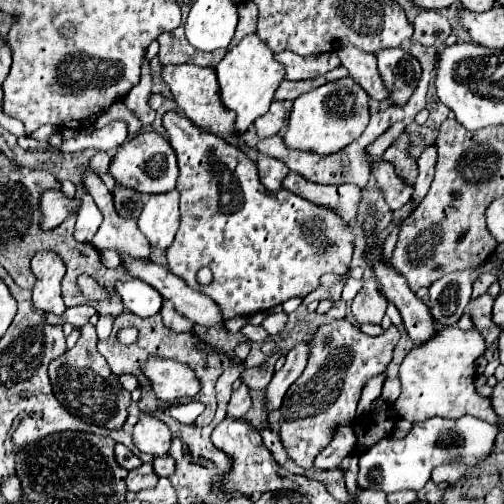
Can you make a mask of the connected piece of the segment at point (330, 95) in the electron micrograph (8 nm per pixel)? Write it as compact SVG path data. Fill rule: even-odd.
M337 79L333 83L325 83L315 91L309 91L293 101L293 109L289 115L289 125L283 135L287 149L309 151L317 155L333 155L339 149L347 147L355 141L369 123L369 95L351 79Z

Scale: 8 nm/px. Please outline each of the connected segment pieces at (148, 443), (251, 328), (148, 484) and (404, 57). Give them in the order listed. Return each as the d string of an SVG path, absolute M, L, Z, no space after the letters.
M141 415L133 429L133 445L141 453L149 453L153 457L167 455L171 445L169 427L151 415Z
M245 323L241 327L241 335L247 341L259 341L259 343L263 343L267 339L267 331L261 325L251 325L251 323Z
M143 463L141 467L129 471L127 479L125 479L125 485L127 485L127 491L131 493L139 493L143 489L153 489L153 485L157 485L157 475L153 473L153 467L151 463Z
M381 49L375 53L379 73L391 93L391 101L403 105L421 79L419 61L405 49Z

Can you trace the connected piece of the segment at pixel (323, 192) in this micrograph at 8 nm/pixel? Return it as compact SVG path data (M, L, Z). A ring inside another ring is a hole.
M289 173L283 187L325 207L335 209L349 225L357 219L361 189L357 185L319 185L303 179L299 173Z

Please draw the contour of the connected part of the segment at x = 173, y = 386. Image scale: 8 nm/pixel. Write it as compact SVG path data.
M149 357L141 369L161 401L173 403L185 397L195 397L201 389L197 375L185 363L163 357Z

